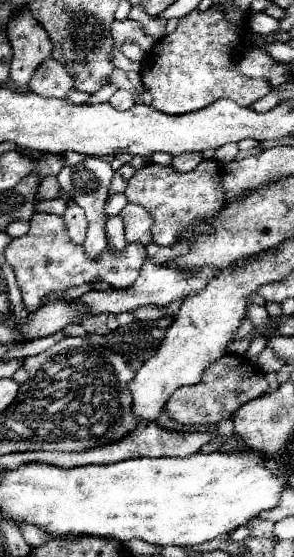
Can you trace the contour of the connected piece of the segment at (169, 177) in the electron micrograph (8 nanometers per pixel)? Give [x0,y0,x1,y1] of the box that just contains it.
[124,159,224,245]

